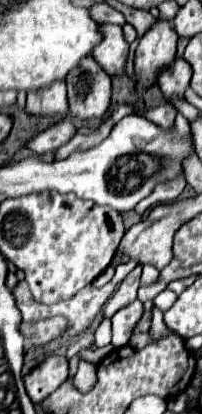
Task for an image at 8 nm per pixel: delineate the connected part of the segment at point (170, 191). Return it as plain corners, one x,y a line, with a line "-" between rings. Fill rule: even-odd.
182,176
182,178
176,178
174,182
166,182
166,184
162,184
162,186
158,186
158,190
154,190
154,194
150,194
148,198
144,198
144,200
134,208
134,212
144,214
144,212
146,212
150,206
154,206
154,204
174,202
174,200
182,194
184,186
186,186
186,178
184,178
184,176

